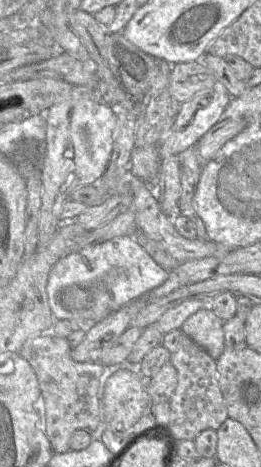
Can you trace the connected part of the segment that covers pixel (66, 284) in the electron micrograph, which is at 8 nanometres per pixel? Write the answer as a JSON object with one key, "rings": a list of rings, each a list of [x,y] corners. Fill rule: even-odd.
{"rings":[[[125,235],[65,254],[52,266],[46,289],[55,320],[96,324],[162,285],[168,276],[131,235]]]}

